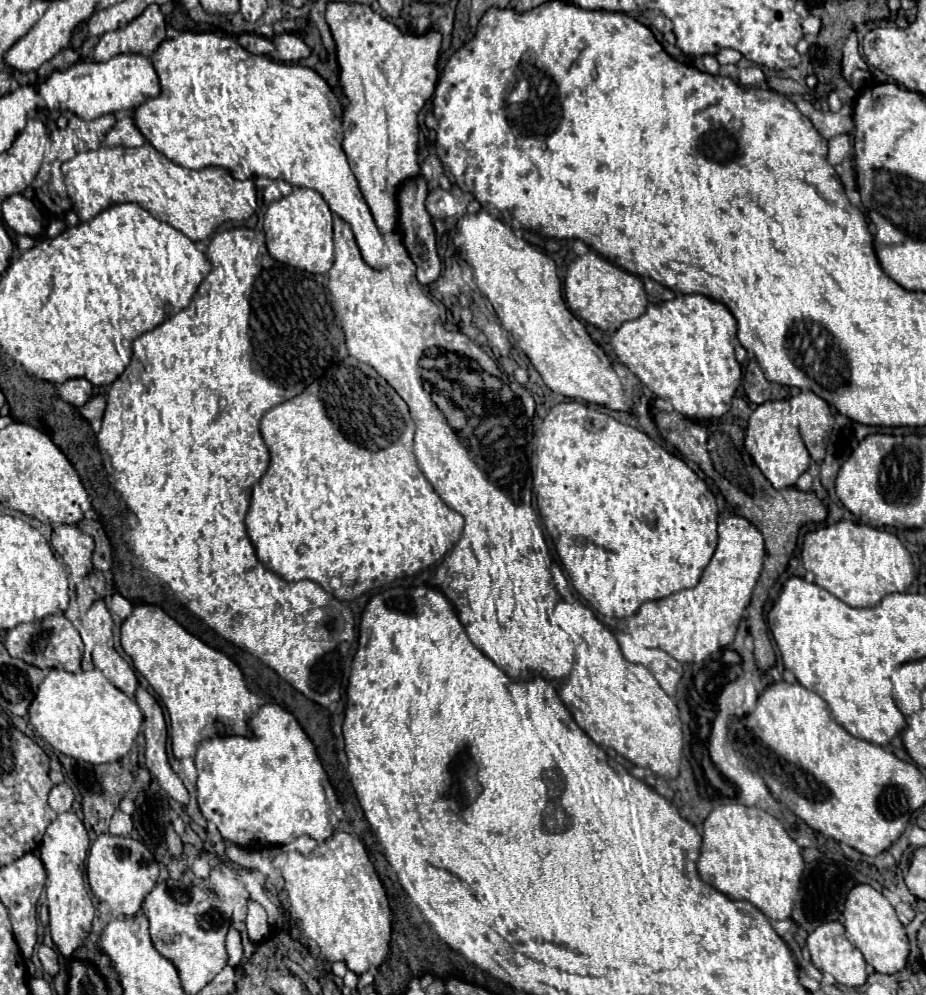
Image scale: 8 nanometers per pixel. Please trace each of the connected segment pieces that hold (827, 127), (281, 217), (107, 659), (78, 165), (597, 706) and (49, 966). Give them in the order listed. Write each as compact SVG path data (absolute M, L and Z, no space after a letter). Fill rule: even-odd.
M798 102L798 108L804 116L808 116L814 124L814 128L824 136L824 138L834 138L838 134L848 134L852 130L852 110L850 106L844 106L838 114L834 112L824 112L816 108L808 108L808 102Z
M294 188L288 196L268 204L264 214L264 234L270 256L282 264L306 270L310 274L330 272L334 262L332 220L334 216L318 192L308 188Z
M96 648L92 656L94 656L94 666L104 672L108 682L132 698L138 688L138 680L132 666L126 660L122 660L112 648Z
M148 142L138 148L116 148L116 146L100 146L98 150L80 152L72 160L62 164L64 182L68 186L68 196L74 202L74 210L82 222L94 218L98 212L112 204L120 202L134 202L156 216L160 222L170 224L172 228L180 230L192 242L208 240L224 222L244 222L252 218L256 212L256 186L254 180L238 180L226 168L204 168L190 172L182 166L172 164L166 156L154 150Z
M558 598L548 610L548 618L570 636L576 650L572 672L560 690L560 698L576 724L596 746L610 748L632 764L648 768L662 778L676 778L684 742L676 702L644 666L624 660L612 632L588 608Z
M40 944L38 948L38 960L44 968L44 972L48 972L50 976L56 976L58 974L58 968L60 968L60 962L58 962L58 952L46 944Z

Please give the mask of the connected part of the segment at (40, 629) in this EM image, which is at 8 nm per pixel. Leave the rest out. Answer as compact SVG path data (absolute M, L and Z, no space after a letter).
M62 614L46 616L40 622L18 624L16 628L12 628L8 632L4 648L6 648L6 652L10 656L20 658L26 664L36 666L36 668L40 668L44 672L48 672L52 668L62 668L64 672L78 672L80 662L82 662L82 654L84 654L84 644L80 640L80 634L72 626L72 622Z

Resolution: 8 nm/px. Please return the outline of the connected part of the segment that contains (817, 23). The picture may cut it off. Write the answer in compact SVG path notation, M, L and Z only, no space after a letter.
M808 16L802 20L802 32L806 38L814 38L820 32L821 27L821 20L814 18L814 16Z

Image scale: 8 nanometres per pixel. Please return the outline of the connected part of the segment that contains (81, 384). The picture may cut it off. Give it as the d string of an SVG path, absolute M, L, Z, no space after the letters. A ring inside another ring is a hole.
M72 378L58 386L58 394L66 404L84 406L86 400L92 396L92 384L84 378Z

